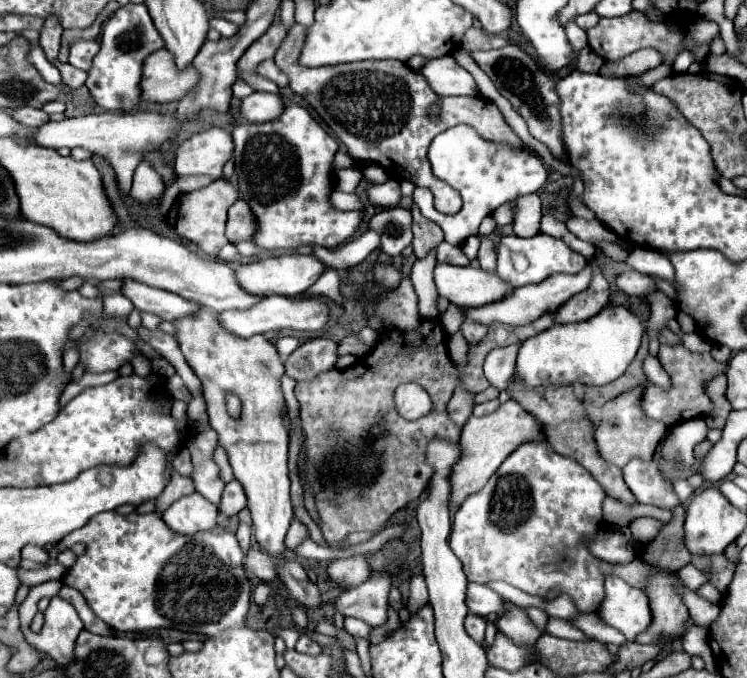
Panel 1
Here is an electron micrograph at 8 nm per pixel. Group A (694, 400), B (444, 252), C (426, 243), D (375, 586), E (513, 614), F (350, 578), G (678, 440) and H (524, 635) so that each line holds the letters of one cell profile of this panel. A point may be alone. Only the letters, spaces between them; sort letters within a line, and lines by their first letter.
A
B
C
D
E H
F
G

